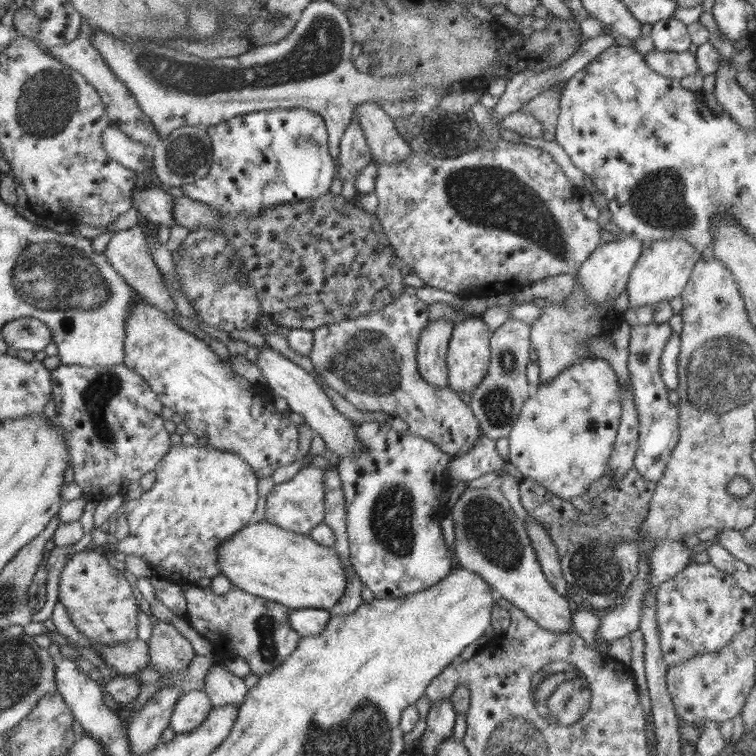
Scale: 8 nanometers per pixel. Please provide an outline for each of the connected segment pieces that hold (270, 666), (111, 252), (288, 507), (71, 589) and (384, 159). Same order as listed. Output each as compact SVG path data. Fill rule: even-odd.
M186 583L181 586L181 590L187 601L187 611L185 613L188 614L190 620L189 624L195 628L200 635L211 642L213 652L218 661L244 658L244 660L248 662L251 672L260 676L277 669L278 666L286 660L286 657L289 657L290 654L297 649L298 641L302 638L298 632L290 626L290 608L278 602L252 596L252 594L233 587L223 596L214 594L208 587L199 587L198 584L193 583Z
M140 223L130 229L113 233L103 253L107 261L114 267L114 270L116 270L136 292L142 295L152 306L161 310L164 318L168 318L172 322L177 322L175 317L177 310L176 304L162 281L161 272L151 257L146 245L144 227Z
M310 464L300 469L292 480L275 484L272 492L267 494L264 521L284 530L308 535L310 530L324 520L324 479L324 471Z
M91 545L76 553L65 564L60 575L58 602L63 604L69 614L72 624L84 635L86 640L96 641L101 645L113 645L138 639L138 601L133 596L130 583L121 572L121 566L112 562L106 552L96 550Z
M374 101L358 103L353 118L357 118L360 123L374 162L398 164L414 153L380 104Z

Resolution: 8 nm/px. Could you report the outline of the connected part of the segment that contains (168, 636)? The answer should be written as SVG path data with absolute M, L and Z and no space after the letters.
M159 621L153 626L149 646L149 664L162 677L171 677L174 673L188 668L194 658L192 644L178 629L169 623Z

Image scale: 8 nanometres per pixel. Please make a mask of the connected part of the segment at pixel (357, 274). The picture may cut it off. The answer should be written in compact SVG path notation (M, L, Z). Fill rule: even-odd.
M329 191L314 200L277 204L255 216L221 214L219 210L183 195L173 198L173 217L175 224L190 230L206 227L226 233L229 243L241 256L248 282L255 288L263 312L287 330L300 328L313 332L320 326L374 313L394 302L406 287L400 267L394 263L397 254L378 217L375 213L362 212L341 194L334 196Z

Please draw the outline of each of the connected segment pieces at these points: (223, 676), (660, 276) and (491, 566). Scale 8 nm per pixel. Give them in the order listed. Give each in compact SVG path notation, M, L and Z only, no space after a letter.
M222 663L210 667L203 684L203 691L216 708L227 704L241 705L249 691L244 679L234 675Z
M683 238L643 243L642 252L631 270L625 288L628 292L629 308L656 304L660 300L670 301L676 296L681 296L691 277L694 264L702 256L704 256L702 252L698 252Z
M486 487L483 489L466 489L450 508L455 534L454 548L456 565L470 572L479 574L490 586L492 591L504 598L522 612L528 618L534 619L542 628L551 630L557 635L574 632L572 626L572 613L566 596L556 593L555 588L548 582L541 569L538 557L531 545L525 527L517 514L511 509L509 500L500 492L500 489Z

